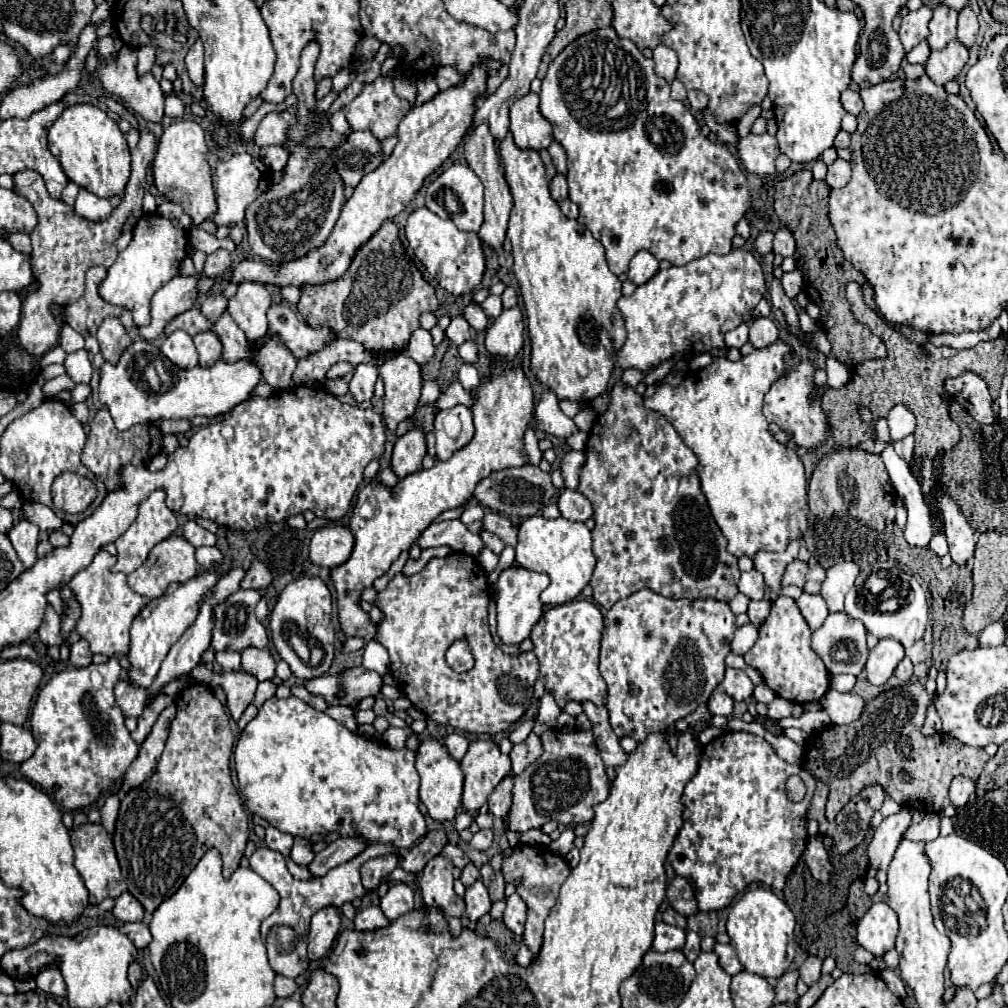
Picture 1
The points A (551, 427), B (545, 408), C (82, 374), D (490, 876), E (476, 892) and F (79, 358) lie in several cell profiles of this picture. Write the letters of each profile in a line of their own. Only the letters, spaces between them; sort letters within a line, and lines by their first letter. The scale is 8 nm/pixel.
A B
C F
D
E

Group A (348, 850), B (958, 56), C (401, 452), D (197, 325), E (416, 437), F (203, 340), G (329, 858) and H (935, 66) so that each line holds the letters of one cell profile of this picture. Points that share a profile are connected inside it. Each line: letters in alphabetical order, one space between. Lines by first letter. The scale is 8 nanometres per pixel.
A G
B H
C E
D
F

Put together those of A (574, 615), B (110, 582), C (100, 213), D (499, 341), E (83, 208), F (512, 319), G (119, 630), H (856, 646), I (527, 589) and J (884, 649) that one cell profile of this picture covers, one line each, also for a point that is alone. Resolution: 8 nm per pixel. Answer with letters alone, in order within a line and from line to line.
A
B G
C E
D F
H
I
J

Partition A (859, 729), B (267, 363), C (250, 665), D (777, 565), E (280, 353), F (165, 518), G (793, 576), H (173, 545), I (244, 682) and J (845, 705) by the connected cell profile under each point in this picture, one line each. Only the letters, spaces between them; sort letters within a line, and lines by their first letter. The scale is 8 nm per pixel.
A
B E
C
D
F
G
H
I
J

